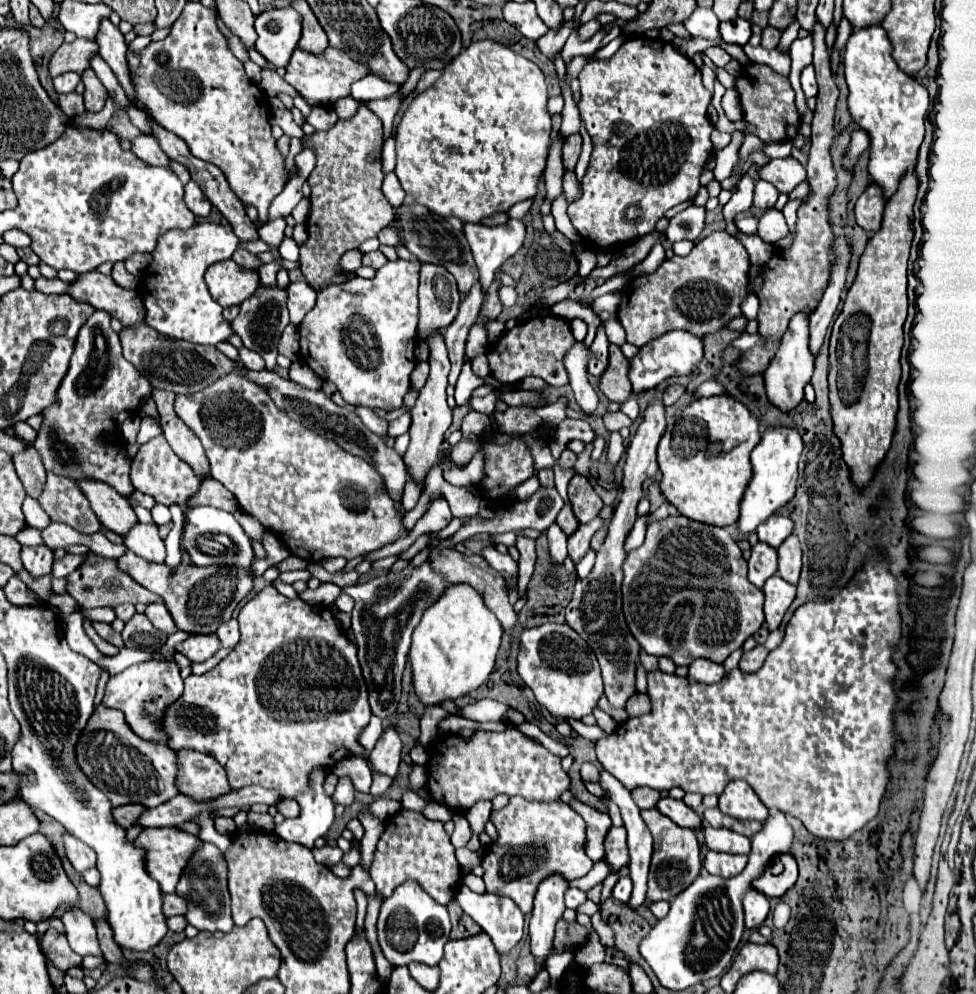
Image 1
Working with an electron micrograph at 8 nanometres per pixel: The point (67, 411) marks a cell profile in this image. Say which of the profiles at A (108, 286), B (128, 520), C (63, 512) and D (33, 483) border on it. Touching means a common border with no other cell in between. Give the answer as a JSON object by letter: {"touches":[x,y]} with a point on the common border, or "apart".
{"A":{"touches":[105,311]},"B":{"touches":[104,484]},"C":{"touches":[62,475]},"D":{"touches":[39,457]}}

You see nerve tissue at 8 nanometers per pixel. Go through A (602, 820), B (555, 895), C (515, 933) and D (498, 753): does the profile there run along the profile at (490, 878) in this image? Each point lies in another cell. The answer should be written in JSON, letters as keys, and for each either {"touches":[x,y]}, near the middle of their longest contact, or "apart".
{"A":{"touches":[585,831]},"B":{"touches":[541,882]},"C":{"touches":[507,897]},"D":{"touches":[533,800]}}

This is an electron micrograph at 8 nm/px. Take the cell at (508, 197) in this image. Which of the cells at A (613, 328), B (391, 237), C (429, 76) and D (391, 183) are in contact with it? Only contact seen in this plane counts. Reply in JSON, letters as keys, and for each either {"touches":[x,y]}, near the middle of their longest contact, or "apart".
{"A":"apart","B":"apart","C":{"touches":[430,85]},"D":{"touches":[401,185]}}

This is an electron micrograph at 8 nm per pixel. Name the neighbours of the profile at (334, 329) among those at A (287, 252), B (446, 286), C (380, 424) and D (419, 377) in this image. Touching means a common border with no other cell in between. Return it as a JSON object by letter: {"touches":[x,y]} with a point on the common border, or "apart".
{"A":"apart","B":{"touches":[418,301]},"C":{"touches":[370,407]},"D":{"touches":[411,374]}}

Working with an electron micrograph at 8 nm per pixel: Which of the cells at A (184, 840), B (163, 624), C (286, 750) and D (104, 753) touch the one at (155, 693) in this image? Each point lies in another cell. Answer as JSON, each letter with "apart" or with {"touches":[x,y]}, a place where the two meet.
{"A":"apart","B":"apart","C":{"touches":[166,711]},"D":{"touches":[130,727]}}

